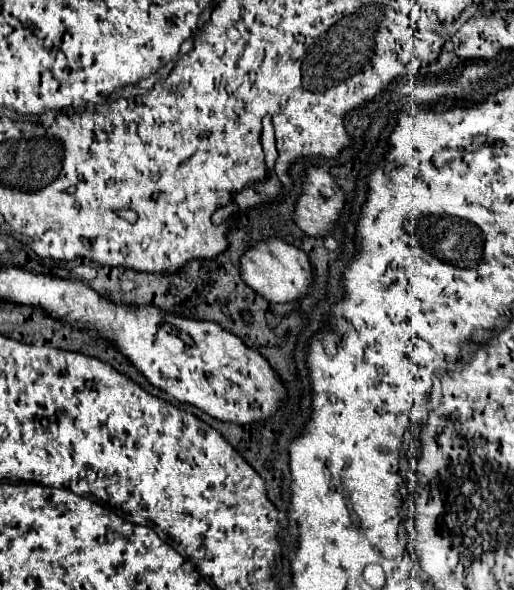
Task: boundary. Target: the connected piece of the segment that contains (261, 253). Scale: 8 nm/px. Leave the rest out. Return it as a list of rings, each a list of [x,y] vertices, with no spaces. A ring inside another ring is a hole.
[[[278,238],[260,240],[248,248],[240,258],[240,276],[244,278],[246,286],[264,296],[268,302],[292,302],[296,298],[302,298],[312,286],[312,266],[308,256],[296,246],[284,244]]]

